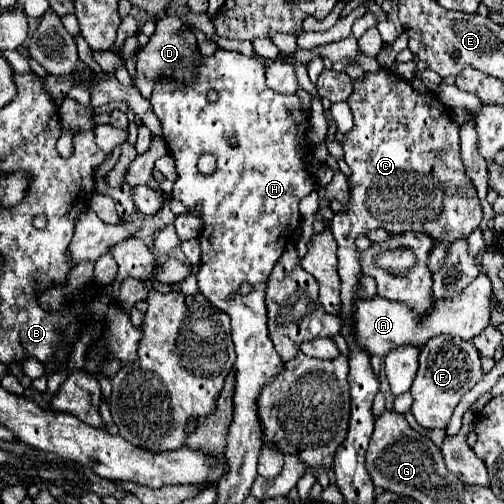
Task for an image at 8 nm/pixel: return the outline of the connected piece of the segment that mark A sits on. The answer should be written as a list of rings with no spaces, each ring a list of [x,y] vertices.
[[[478,274],[478,278],[470,286],[466,286],[460,294],[454,294],[452,298],[434,298],[430,312],[424,316],[418,316],[406,302],[388,300],[380,296],[374,300],[360,300],[356,302],[354,336],[358,346],[368,350],[370,356],[386,356],[394,348],[408,344],[422,348],[430,338],[440,334],[458,336],[470,342],[490,322],[490,300],[488,300],[490,294],[492,294],[490,278],[486,274]]]

